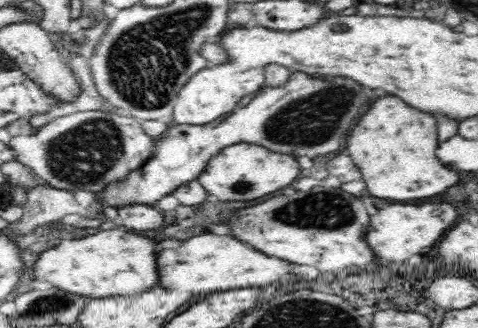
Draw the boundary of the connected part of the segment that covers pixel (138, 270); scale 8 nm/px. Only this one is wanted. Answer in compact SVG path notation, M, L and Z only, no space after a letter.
M106 230L97 232L92 236L80 238L80 240L63 240L52 243L49 249L40 252L32 266L32 280L49 283L54 289L88 297L89 299L101 299L109 296L136 295L136 292L144 292L146 288L152 288L158 282L156 272L156 242L144 236L136 236L122 230Z

